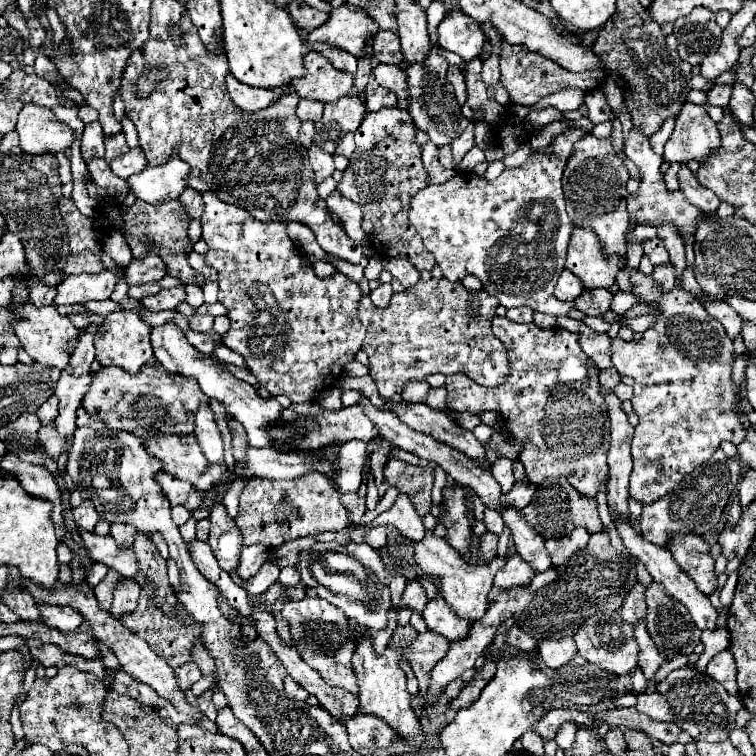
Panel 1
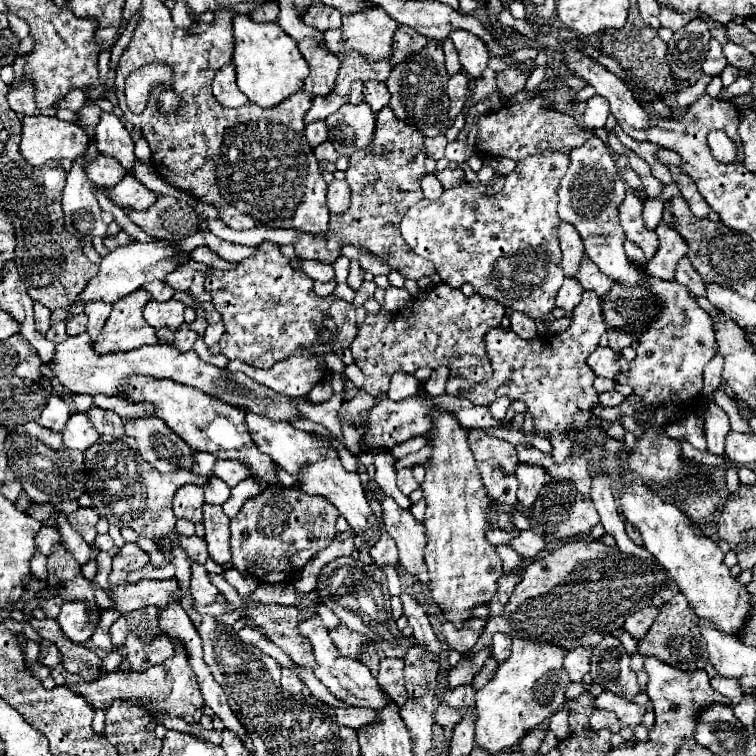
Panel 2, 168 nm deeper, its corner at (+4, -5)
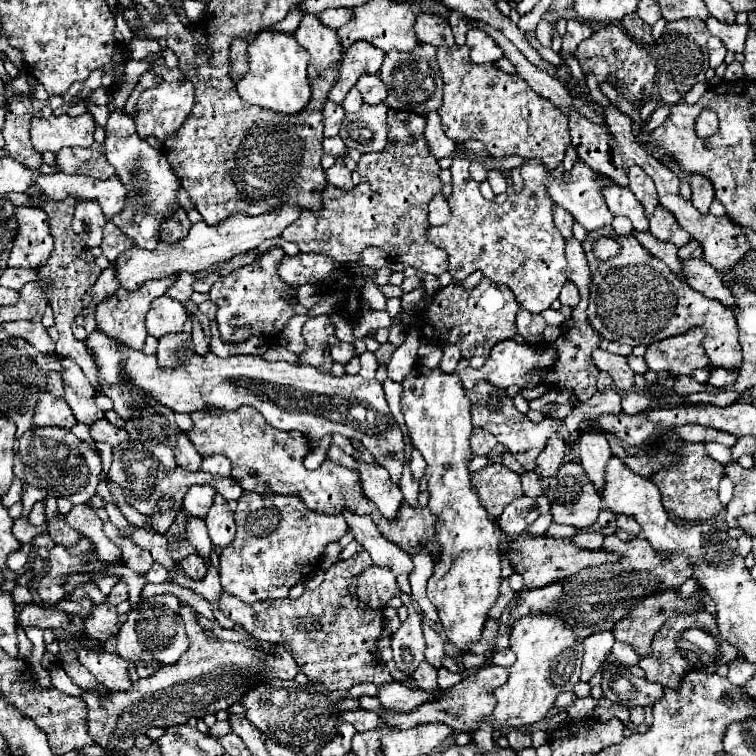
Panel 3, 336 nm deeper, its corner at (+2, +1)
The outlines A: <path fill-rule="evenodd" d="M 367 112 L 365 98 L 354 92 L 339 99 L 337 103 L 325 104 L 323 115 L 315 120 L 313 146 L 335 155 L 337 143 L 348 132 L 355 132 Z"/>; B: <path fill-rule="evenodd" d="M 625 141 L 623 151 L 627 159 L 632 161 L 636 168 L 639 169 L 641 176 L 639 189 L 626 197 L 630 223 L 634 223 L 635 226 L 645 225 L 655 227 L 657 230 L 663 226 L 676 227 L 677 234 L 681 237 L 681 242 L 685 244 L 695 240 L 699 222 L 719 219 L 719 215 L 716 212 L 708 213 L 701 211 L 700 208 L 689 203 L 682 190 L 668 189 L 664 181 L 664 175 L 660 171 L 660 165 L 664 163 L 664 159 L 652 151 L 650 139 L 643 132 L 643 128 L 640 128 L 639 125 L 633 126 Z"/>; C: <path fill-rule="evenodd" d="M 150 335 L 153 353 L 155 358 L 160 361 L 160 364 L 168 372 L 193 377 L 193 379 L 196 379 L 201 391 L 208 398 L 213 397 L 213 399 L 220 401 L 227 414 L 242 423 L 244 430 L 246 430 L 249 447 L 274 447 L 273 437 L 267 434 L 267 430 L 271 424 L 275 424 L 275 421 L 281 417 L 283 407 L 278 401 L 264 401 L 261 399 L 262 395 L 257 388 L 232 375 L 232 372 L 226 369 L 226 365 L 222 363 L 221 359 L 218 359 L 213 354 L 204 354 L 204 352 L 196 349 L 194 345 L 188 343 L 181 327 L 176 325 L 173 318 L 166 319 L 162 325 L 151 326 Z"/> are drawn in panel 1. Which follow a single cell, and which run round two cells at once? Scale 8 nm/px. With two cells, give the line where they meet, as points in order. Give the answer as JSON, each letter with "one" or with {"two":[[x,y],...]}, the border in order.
{"A":"one","B":"one","C":"one"}

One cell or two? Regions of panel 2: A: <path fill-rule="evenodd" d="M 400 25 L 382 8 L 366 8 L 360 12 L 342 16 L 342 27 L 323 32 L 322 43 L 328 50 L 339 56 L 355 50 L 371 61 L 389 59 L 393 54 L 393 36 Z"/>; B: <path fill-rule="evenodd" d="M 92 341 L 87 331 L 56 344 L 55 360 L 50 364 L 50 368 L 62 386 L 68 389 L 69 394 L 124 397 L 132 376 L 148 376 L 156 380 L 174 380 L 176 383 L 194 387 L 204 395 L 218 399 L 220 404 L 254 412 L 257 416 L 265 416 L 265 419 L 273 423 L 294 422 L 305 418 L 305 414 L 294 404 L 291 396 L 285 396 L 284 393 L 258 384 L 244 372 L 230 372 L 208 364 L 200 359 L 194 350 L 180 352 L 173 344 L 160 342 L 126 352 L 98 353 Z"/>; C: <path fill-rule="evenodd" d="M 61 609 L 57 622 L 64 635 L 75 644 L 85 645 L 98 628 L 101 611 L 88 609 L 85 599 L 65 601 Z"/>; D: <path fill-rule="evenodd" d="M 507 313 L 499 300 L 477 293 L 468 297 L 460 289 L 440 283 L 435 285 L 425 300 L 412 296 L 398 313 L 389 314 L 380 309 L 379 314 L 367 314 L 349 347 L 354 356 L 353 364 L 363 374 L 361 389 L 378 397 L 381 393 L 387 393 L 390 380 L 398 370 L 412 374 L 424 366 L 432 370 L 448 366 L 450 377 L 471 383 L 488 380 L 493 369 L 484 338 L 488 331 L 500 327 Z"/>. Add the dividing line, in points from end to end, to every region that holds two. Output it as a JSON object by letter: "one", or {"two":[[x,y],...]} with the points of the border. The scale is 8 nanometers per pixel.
{"A":"one","B":"one","C":"one","D":"one"}

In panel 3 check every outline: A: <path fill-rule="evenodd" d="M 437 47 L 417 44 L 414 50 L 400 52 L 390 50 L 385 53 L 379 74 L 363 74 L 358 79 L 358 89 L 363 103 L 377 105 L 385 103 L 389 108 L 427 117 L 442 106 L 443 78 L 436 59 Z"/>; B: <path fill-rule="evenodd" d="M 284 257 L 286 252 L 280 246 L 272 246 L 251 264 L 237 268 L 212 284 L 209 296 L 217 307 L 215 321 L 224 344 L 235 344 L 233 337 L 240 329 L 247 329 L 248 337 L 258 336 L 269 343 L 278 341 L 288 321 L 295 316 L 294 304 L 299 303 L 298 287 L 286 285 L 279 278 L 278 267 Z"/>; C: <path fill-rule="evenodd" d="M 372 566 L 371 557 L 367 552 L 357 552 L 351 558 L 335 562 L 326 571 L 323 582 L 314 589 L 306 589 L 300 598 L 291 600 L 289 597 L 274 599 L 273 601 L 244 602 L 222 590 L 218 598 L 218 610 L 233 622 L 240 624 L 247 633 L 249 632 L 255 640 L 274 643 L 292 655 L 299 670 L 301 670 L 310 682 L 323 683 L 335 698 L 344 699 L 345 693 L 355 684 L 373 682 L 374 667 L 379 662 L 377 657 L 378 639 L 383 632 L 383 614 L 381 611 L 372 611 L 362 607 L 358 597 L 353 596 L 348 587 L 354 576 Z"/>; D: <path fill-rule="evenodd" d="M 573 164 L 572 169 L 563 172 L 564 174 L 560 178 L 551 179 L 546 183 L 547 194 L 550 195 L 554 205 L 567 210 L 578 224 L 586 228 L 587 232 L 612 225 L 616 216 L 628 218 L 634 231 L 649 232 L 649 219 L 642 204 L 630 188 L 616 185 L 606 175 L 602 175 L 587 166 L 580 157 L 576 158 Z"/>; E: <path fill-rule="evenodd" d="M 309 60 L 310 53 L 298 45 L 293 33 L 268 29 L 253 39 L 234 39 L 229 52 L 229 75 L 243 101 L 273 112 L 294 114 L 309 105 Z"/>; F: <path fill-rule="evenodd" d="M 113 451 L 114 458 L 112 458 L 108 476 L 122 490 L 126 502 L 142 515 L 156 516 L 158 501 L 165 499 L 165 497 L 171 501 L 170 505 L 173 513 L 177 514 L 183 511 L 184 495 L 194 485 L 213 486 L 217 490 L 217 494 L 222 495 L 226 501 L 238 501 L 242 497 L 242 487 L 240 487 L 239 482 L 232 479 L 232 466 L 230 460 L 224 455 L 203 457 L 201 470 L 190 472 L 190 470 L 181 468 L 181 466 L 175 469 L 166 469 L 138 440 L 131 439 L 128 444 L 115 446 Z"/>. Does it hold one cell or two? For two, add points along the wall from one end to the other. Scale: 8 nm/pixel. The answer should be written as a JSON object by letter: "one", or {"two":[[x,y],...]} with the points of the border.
{"A":{"two":[[379,74],[378,76],[386,88],[385,102]]},"B":"one","C":"one","D":{"two":[[614,184],[605,187],[601,191],[601,196],[614,216]]},"E":{"two":[[249,39],[246,49],[247,70],[236,83]]},"F":{"two":[[201,470],[216,474],[230,477]]}}

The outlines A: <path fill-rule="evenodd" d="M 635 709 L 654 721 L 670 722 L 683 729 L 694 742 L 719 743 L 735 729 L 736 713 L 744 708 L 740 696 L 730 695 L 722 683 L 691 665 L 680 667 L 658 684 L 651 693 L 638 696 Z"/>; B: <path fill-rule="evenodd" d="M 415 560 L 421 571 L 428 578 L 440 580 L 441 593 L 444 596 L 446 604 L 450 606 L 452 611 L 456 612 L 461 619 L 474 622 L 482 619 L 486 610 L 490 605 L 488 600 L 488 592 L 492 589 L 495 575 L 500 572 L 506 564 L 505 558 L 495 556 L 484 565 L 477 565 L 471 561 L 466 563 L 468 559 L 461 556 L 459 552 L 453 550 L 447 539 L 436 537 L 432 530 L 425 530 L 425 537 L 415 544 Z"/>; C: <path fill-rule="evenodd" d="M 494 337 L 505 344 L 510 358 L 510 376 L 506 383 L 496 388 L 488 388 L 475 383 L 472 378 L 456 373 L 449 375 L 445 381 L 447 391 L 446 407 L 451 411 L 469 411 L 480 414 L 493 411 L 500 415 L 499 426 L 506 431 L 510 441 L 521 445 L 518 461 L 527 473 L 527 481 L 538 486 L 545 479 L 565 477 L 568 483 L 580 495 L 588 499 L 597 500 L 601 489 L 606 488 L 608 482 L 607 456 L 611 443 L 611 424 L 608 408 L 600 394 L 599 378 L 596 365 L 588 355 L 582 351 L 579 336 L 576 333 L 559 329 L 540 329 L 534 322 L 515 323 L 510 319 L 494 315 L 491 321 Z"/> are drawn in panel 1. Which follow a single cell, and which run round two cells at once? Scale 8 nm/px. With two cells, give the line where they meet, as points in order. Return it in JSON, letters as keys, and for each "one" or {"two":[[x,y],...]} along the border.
{"A":"one","B":"one","C":"one"}

